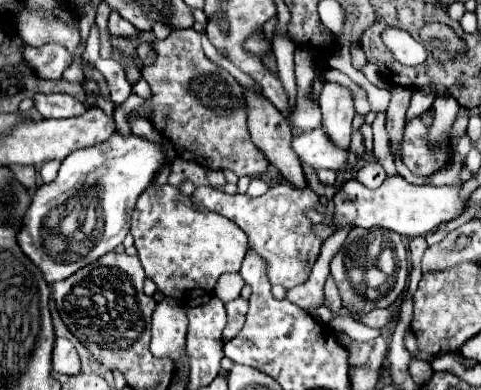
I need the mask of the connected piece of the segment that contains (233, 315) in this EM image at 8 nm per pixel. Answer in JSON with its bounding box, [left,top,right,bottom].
[223,297,247,339]

